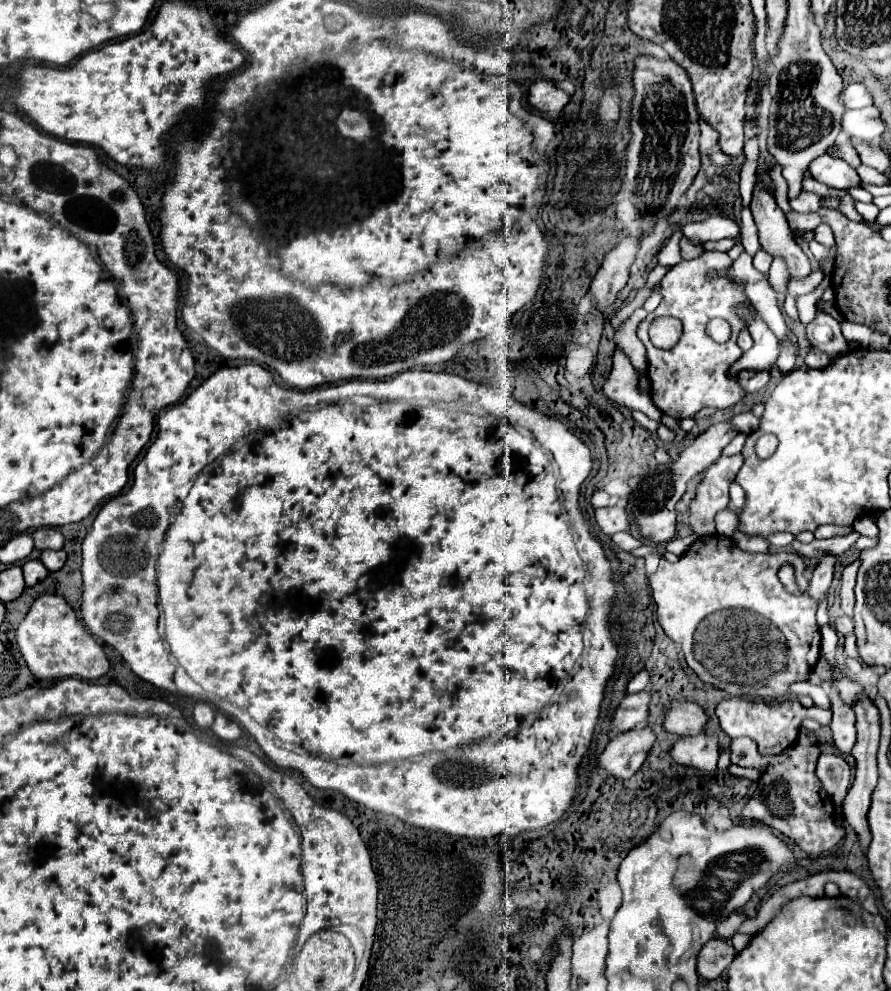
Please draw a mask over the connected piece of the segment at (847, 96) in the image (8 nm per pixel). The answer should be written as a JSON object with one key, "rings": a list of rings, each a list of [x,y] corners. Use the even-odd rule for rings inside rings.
{"rings":[[[858,82],[858,84],[850,84],[844,92],[844,106],[846,108],[864,108],[870,106],[874,102],[870,90],[866,88],[866,84]]]}

